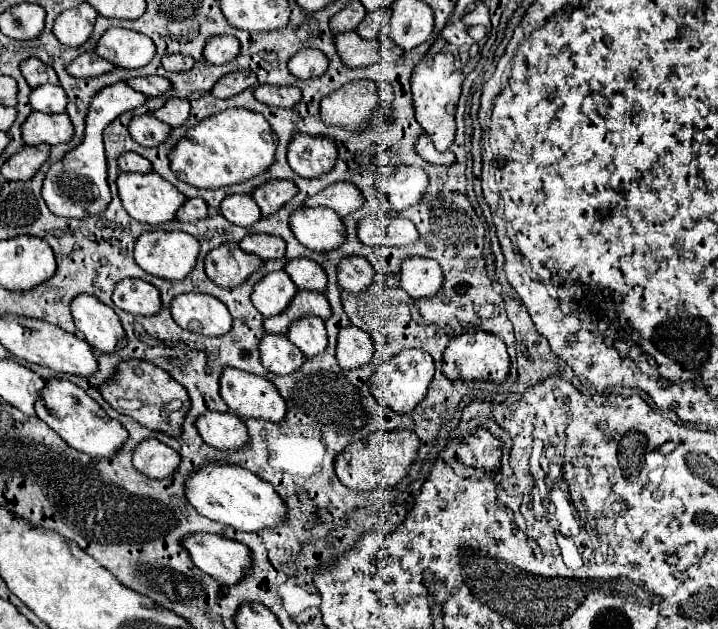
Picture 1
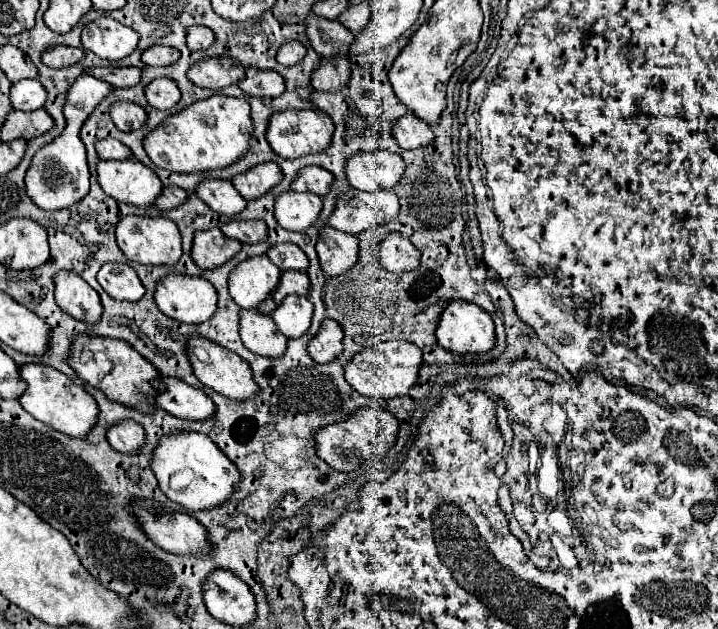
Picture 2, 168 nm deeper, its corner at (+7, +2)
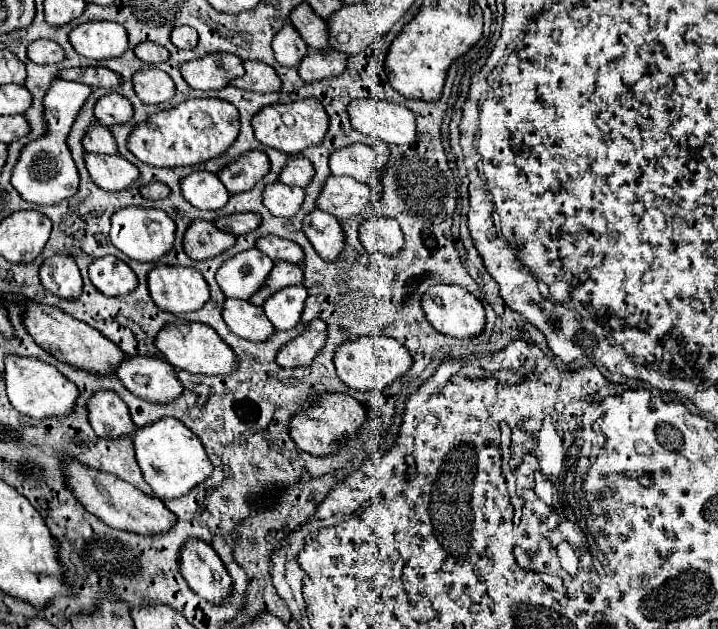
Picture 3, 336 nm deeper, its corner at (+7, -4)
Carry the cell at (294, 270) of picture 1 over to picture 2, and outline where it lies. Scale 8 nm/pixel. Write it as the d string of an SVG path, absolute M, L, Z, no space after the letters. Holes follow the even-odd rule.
M281 242L267 250L267 256L281 268L281 270L305 270L309 266L305 252L291 242Z

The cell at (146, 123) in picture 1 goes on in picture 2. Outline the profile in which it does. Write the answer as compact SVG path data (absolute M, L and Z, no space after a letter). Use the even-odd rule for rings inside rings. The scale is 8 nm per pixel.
M115 102L111 106L109 114L111 114L111 120L115 122L115 126L123 132L139 130L147 120L145 110L139 104L133 104L133 102Z

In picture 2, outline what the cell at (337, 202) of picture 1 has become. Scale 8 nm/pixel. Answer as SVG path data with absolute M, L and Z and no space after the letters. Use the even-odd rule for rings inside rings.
M305 166L299 170L299 174L295 176L295 180L291 182L291 190L295 192L315 192L319 196L325 196L331 188L333 182L333 174L325 172L319 166Z

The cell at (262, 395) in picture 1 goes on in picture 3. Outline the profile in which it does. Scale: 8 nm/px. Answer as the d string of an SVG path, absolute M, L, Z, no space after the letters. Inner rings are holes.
M177 322L171 324L169 328L163 328L157 334L157 348L165 356L173 368L187 370L191 374L205 374L205 376L219 376L219 374L233 374L239 368L237 356L231 350L231 346L221 340L221 336L213 330L207 328L205 324L193 324L193 322Z

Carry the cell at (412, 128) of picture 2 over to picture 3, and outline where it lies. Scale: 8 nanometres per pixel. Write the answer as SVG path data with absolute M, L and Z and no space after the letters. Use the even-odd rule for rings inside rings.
M355 100L349 104L349 118L355 130L387 144L413 144L417 138L411 110L385 100Z

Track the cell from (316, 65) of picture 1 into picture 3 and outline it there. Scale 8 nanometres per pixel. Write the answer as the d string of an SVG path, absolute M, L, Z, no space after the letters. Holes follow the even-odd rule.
M289 24L283 28L281 34L273 38L273 52L275 60L281 66L297 66L307 54L307 44L301 40L299 32Z

